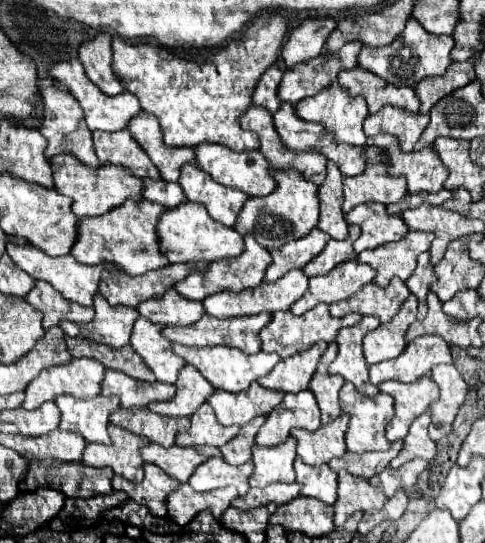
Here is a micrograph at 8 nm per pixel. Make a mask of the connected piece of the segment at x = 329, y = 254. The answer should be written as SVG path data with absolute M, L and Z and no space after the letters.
M352 225L350 227L350 235L348 239L344 241L330 241L326 245L326 249L314 257L314 261L310 265L306 265L306 269L302 269L308 277L314 277L314 275L326 275L328 271L332 271L336 265L344 263L344 261L350 261L350 259L356 259L356 253L352 249L354 241L360 237L360 227L358 225Z

